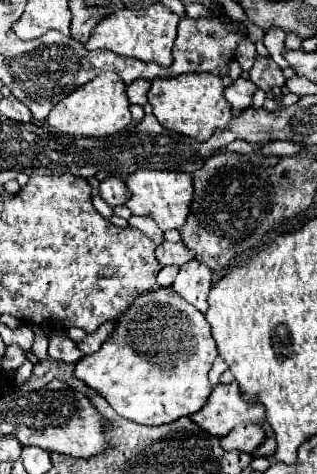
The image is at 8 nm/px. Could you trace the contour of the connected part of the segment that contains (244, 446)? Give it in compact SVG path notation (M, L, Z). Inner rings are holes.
M241 423L239 427L235 427L229 435L225 435L221 439L221 447L225 451L243 451L243 453L253 453L261 441L263 441L265 433L259 425L253 425L253 423Z

